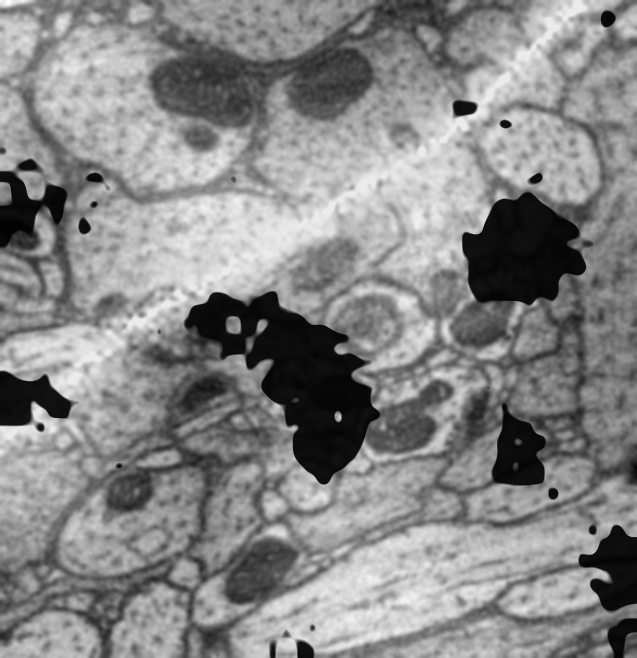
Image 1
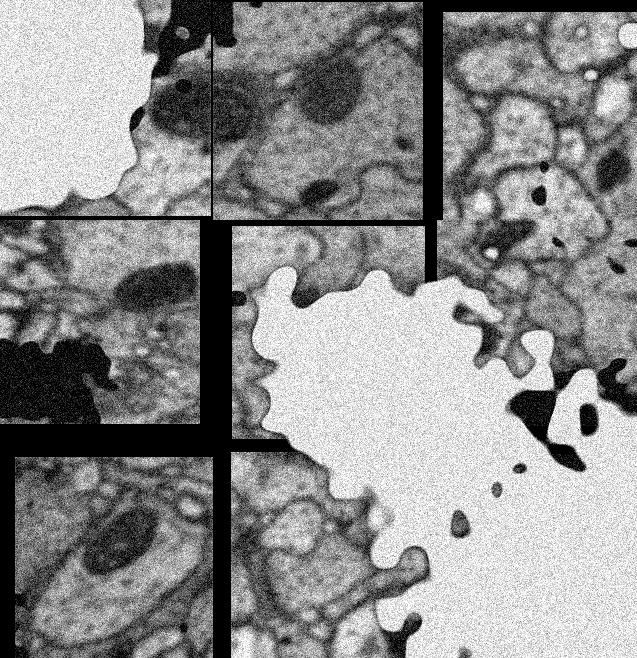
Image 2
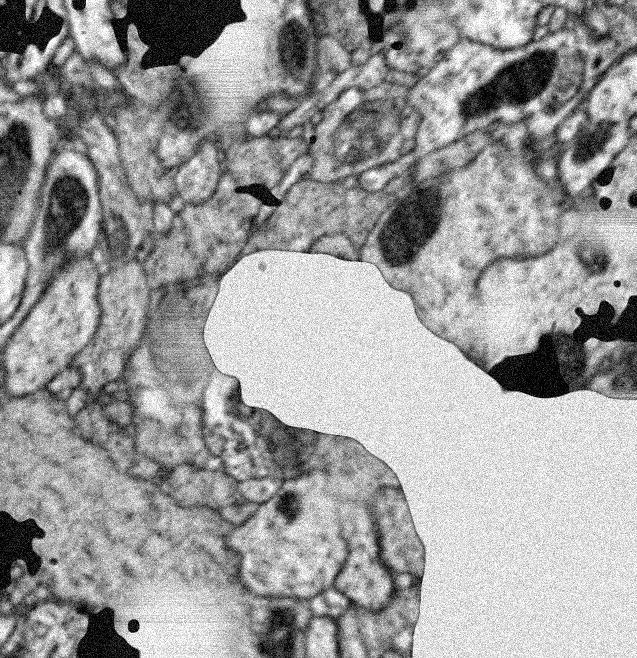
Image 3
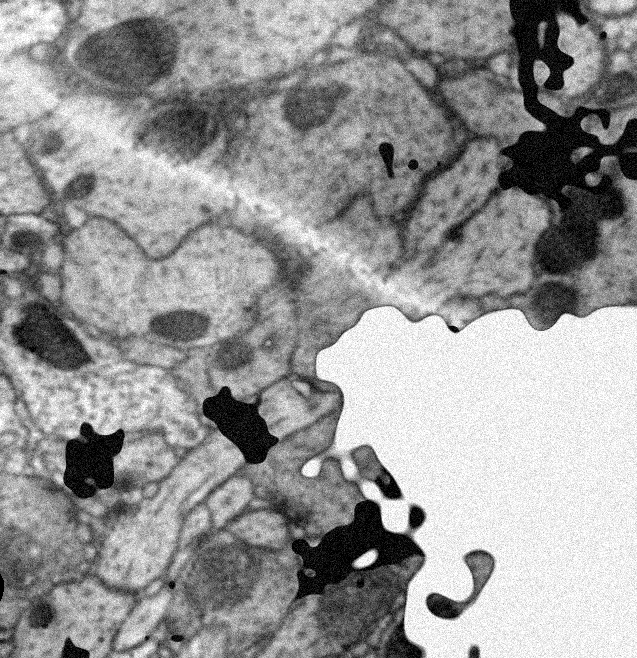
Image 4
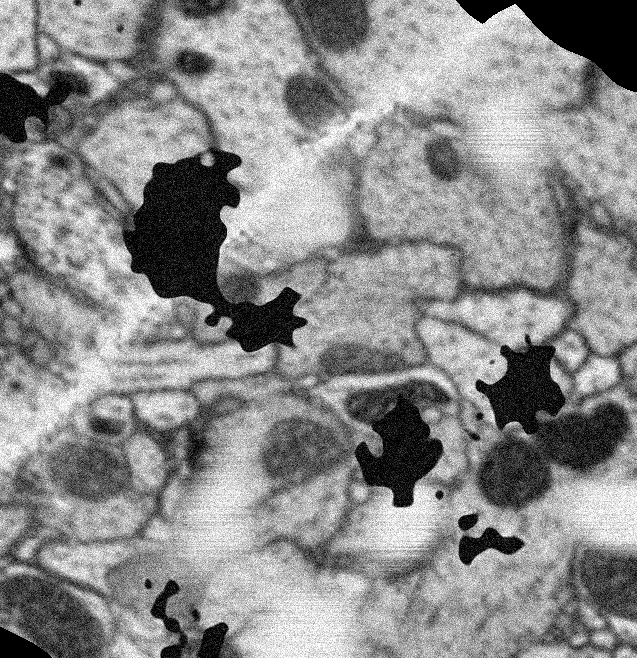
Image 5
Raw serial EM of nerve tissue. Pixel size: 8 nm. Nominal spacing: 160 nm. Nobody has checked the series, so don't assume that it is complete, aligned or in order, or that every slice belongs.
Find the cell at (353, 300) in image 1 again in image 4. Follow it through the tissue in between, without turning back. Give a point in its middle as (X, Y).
(138, 544)

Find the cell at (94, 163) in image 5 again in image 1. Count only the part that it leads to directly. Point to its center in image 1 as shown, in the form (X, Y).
(181, 270)

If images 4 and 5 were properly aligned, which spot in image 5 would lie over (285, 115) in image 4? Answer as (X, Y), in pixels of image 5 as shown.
(432, 149)

